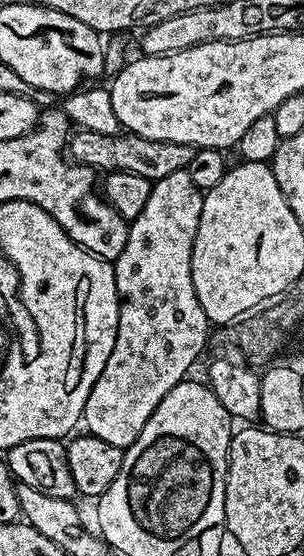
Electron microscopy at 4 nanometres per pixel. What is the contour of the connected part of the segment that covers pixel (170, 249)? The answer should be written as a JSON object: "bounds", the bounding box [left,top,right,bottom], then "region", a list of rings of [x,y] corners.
{"bounds":[82,168,209,450],"region":[[[186,168],[177,170],[177,174],[168,174],[167,177],[154,181],[151,186],[149,199],[145,202],[144,209],[141,210],[141,214],[137,214],[135,220],[130,221],[127,230],[125,250],[121,250],[121,254],[113,261],[115,285],[119,291],[120,298],[117,338],[113,346],[113,354],[109,358],[109,362],[105,362],[105,370],[101,374],[101,378],[97,378],[97,382],[93,386],[93,390],[85,402],[82,423],[85,425],[85,428],[87,424],[86,431],[90,433],[90,435],[95,436],[101,442],[105,442],[114,448],[125,450],[137,437],[139,437],[141,430],[145,426],[145,422],[149,422],[149,418],[157,410],[157,406],[163,401],[165,394],[169,394],[169,390],[173,390],[173,386],[177,386],[182,380],[188,379],[190,372],[187,371],[194,366],[195,359],[202,354],[203,347],[207,344],[207,328],[209,329],[209,321],[205,314],[205,310],[201,310],[201,302],[197,302],[197,294],[193,290],[193,274],[191,273],[193,242],[197,238],[197,226],[201,222],[201,206],[203,205],[204,195],[204,189],[193,186],[193,178],[189,178]]]}

